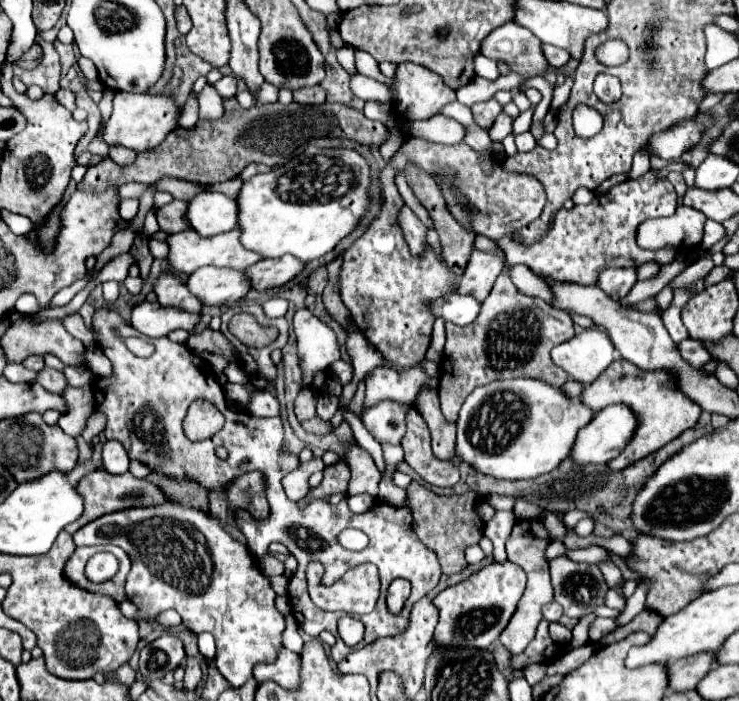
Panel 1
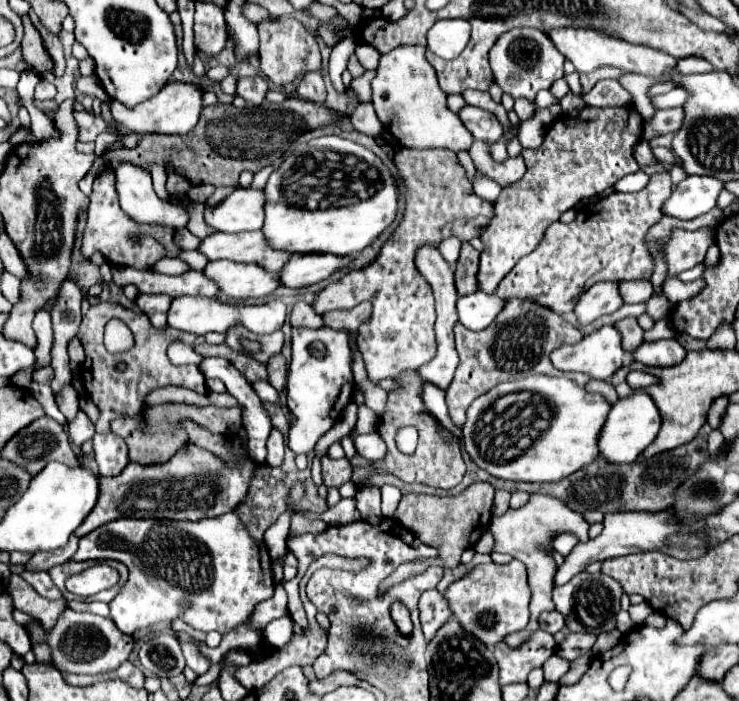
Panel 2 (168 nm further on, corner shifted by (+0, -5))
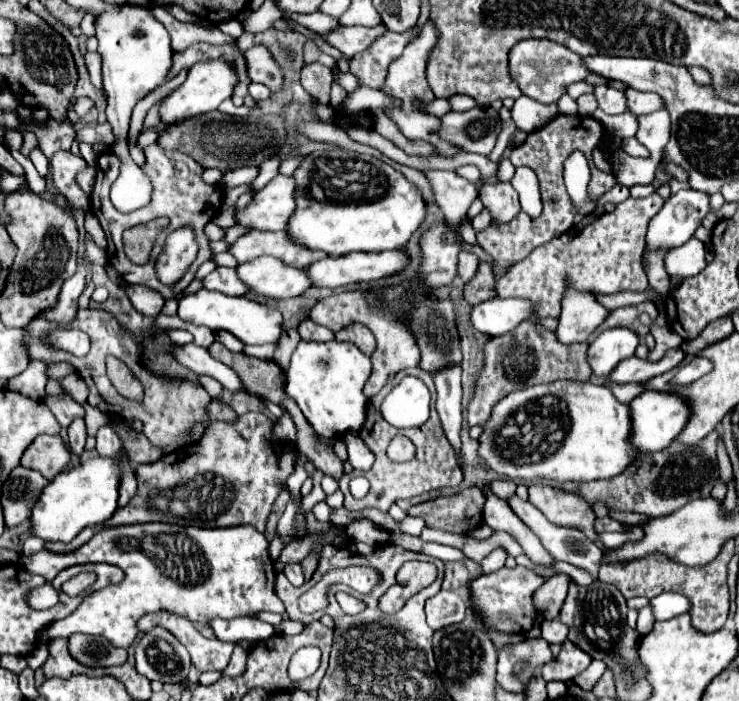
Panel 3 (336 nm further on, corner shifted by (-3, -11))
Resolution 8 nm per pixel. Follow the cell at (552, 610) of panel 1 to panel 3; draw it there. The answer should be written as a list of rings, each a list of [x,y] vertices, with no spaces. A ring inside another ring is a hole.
[[[550,619],[550,621],[542,621],[540,623],[542,629],[542,637],[548,643],[564,643],[566,635],[568,635],[568,627],[560,621],[560,619]]]

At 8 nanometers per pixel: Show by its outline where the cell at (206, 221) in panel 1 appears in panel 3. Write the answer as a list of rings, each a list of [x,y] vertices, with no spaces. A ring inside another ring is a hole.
[[[276,175],[260,189],[244,211],[236,211],[236,223],[258,231],[282,231],[294,211],[294,179]]]

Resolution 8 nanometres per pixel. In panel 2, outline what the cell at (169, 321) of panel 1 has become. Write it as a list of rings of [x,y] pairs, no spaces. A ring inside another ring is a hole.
[[[183,295],[173,299],[167,317],[167,323],[171,327],[197,335],[205,335],[209,331],[227,333],[235,325],[241,325],[255,335],[267,335],[281,329],[283,321],[285,321],[285,305],[281,301],[269,301],[263,305],[239,305],[239,303],[221,301],[219,297],[203,297],[203,295]]]

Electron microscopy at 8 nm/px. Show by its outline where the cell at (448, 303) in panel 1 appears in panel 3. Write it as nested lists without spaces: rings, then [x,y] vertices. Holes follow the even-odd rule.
[[[488,299],[478,303],[470,311],[470,321],[476,331],[484,335],[504,335],[514,329],[520,321],[534,319],[532,303],[526,299]]]

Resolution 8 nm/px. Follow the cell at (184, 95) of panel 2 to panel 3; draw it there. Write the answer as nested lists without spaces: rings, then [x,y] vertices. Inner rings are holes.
[[[226,61],[196,63],[188,71],[186,81],[180,87],[176,87],[168,97],[164,97],[164,101],[160,103],[160,109],[158,109],[160,121],[164,125],[174,125],[174,123],[180,123],[184,119],[192,119],[192,117],[196,117],[200,113],[208,113],[208,111],[218,109],[218,105],[232,95],[236,81],[238,81],[238,77],[232,71],[230,63],[226,63]]]

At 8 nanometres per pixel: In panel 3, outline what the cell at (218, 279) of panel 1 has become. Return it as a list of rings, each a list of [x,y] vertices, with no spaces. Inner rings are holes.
[[[260,257],[236,267],[238,277],[260,297],[290,299],[302,295],[308,287],[308,275],[302,269],[294,269],[278,261],[276,257]]]

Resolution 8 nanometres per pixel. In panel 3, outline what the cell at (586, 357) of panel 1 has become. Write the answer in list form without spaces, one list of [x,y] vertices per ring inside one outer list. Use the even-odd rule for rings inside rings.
[[[614,327],[602,331],[588,347],[588,365],[594,375],[608,377],[622,359],[634,355],[638,347],[638,335],[630,327]]]

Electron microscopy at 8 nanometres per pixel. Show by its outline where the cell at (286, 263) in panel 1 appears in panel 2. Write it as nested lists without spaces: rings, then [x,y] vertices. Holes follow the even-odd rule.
[[[325,253],[311,255],[293,255],[289,265],[281,271],[281,279],[285,287],[307,287],[331,277],[335,271],[347,267],[353,257],[335,257]]]

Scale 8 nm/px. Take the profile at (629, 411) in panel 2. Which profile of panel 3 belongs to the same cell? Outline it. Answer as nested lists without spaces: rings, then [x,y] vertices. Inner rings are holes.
[[[644,391],[642,395],[638,395],[630,401],[630,423],[632,423],[630,443],[632,443],[632,447],[640,455],[646,455],[646,453],[652,453],[652,451],[662,451],[684,429],[688,415],[690,413],[688,413],[688,407],[686,407],[682,397],[676,397],[672,393]]]

